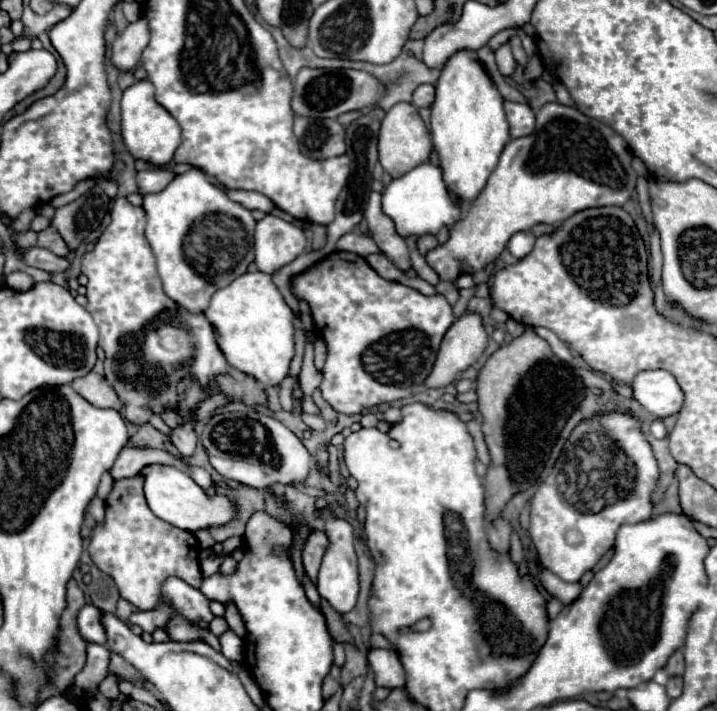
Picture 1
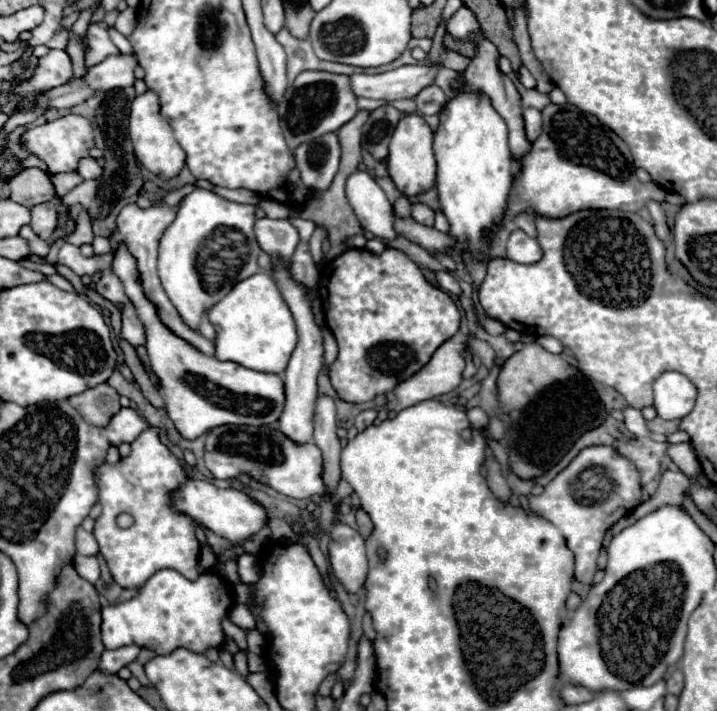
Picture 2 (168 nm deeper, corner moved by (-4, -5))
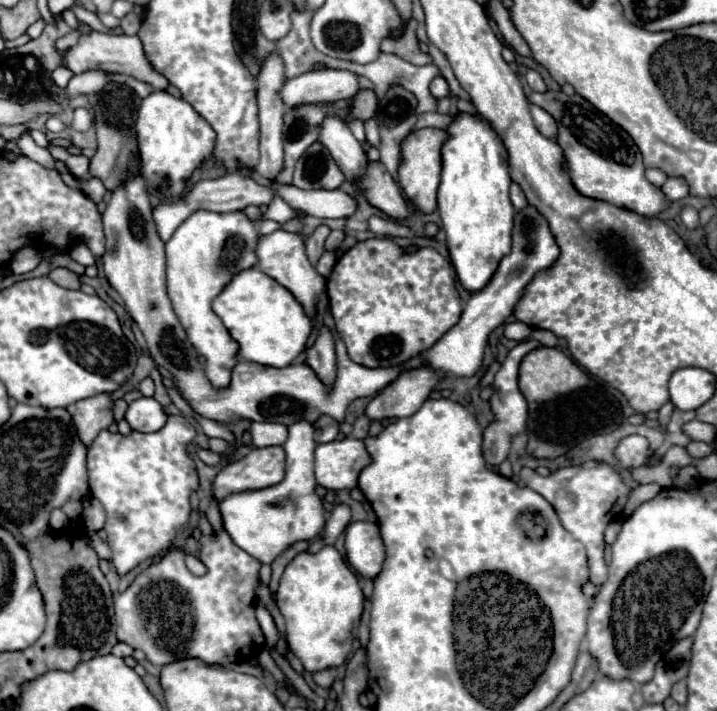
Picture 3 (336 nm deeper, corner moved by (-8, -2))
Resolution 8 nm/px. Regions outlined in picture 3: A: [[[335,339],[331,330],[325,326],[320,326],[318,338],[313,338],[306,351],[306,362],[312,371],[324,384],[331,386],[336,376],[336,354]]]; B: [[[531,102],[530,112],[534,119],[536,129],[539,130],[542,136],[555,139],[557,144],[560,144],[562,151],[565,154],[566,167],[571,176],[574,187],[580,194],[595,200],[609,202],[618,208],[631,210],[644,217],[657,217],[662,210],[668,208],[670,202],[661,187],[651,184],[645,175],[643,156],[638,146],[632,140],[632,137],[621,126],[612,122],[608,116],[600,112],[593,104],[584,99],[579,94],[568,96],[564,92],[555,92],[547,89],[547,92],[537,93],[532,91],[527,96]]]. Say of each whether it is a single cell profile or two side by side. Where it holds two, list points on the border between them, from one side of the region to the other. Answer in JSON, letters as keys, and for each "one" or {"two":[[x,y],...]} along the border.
{"A":"one","B":{"two":[[531,104],[534,103],[542,107],[556,121],[555,139]]}}

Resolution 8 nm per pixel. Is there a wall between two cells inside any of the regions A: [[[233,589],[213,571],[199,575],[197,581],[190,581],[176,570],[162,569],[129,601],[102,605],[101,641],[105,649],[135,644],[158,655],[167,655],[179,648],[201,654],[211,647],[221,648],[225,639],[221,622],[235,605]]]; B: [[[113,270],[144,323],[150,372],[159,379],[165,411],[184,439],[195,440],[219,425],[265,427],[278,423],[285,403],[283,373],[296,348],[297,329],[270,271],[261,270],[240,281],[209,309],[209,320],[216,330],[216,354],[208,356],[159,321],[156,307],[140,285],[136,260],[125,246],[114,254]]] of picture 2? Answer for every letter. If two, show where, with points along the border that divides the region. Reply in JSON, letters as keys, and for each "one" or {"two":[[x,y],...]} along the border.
{"A":"one","B":{"two":[[215,355],[220,360],[232,360],[259,372],[280,374],[282,376]]}}

